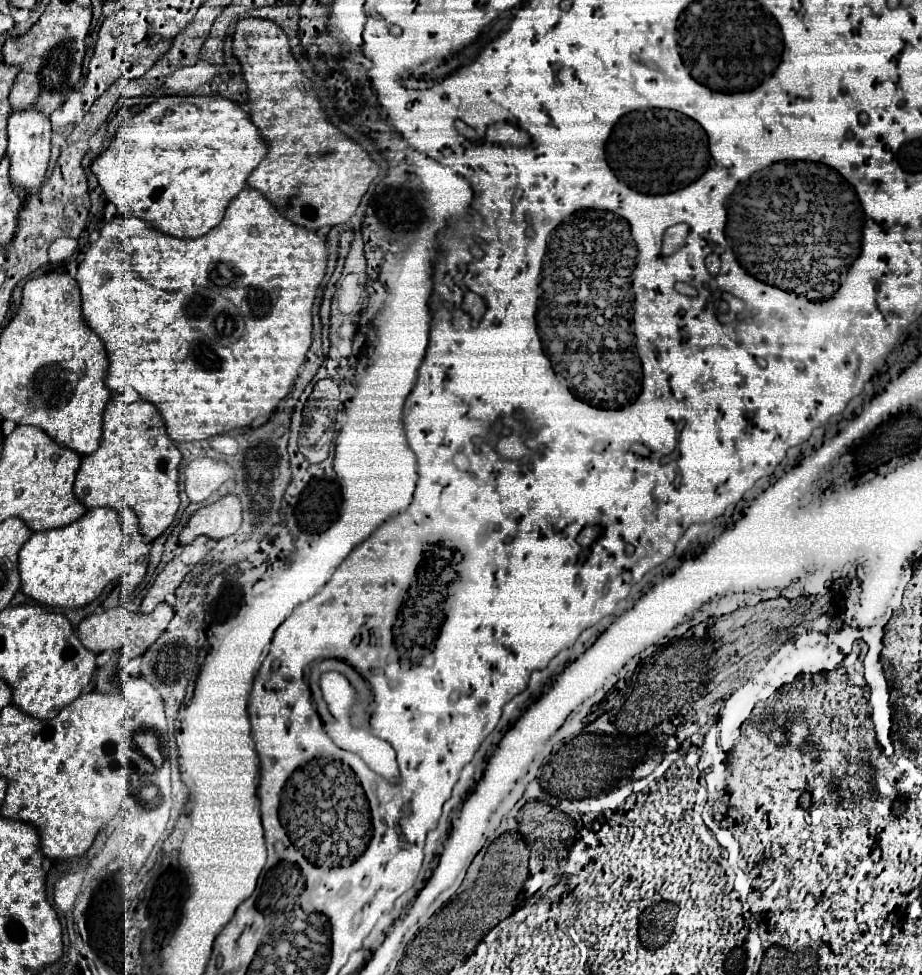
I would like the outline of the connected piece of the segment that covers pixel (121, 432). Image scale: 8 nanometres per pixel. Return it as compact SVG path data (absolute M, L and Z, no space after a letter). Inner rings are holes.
M115 395L103 411L103 435L99 449L81 459L73 493L87 509L113 507L121 511L131 507L139 517L139 531L145 537L157 539L173 523L179 509L177 467L181 453L167 437L163 419L151 403L139 399L123 411L114 409Z

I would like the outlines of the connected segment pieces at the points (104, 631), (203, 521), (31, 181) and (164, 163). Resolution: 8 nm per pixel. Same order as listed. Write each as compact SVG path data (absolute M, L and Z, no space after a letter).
M167 603L157 605L155 611L149 615L127 613L125 609L115 607L115 609L107 609L103 613L93 613L89 617L85 617L77 627L77 637L95 655L99 655L103 651L125 651L125 649L133 649L133 647L141 647L142 653L145 653L159 639L159 635L167 629L171 617L173 617L173 607L169 607Z
M227 495L217 503L197 509L189 523L179 533L179 545L189 545L195 537L205 535L209 539L223 539L233 535L241 525L241 501L235 495Z
M27 107L21 111L11 113L9 117L9 147L7 155L11 159L11 181L25 193L35 193L37 187L41 187L49 163L49 141L51 141L51 123L49 117L37 109L37 107Z
M187 95L187 97L159 97L149 107L145 107L143 111L139 111L127 123L121 125L121 129L117 131L115 139L111 141L111 145L91 163L91 171L97 177L99 187L105 193L105 199L109 203L113 203L121 215L139 217L143 221L149 221L153 225L153 229L157 229L157 231L161 229L161 233L171 235L171 237L197 239L197 237L203 237L205 233L209 233L215 225L221 223L229 201L247 185L247 177L261 163L261 159L265 157L267 149L269 147L261 141L261 135L257 133L257 127L253 125L249 113L241 105L237 105L237 103L233 103L233 101L225 99L225 97L195 97L195 95Z

